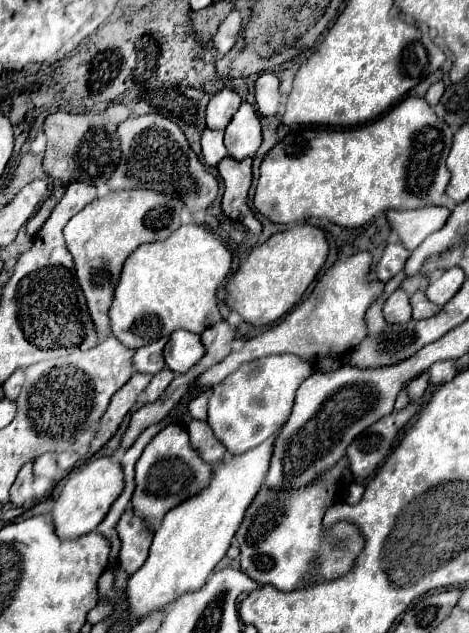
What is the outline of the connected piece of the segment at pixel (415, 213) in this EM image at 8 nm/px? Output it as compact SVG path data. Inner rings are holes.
M427 206L417 210L389 210L387 222L407 250L415 250L429 234L443 228L449 218L449 208L445 206Z

